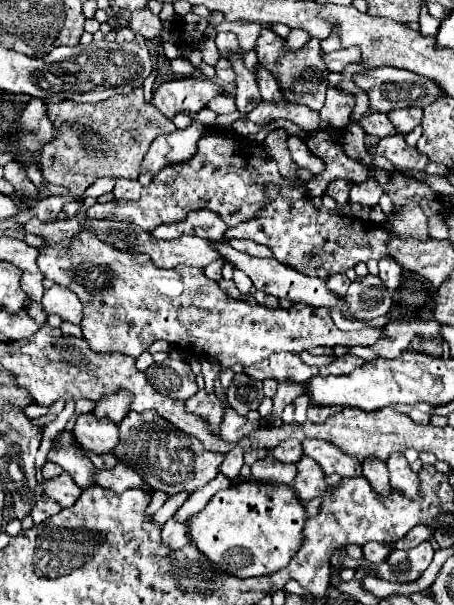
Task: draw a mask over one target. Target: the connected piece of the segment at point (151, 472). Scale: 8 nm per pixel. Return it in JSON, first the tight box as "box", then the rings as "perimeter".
{"box":[113,411,225,495],"perimeter":[[[131,411],[121,421],[119,433],[121,433],[121,441],[113,451],[117,459],[123,465],[135,469],[151,489],[163,491],[167,495],[175,495],[179,491],[193,493],[201,489],[219,473],[219,465],[225,459],[223,453],[207,451],[203,443],[199,443],[199,439],[179,431],[175,425],[167,423],[153,411],[145,411],[145,413]]]}

